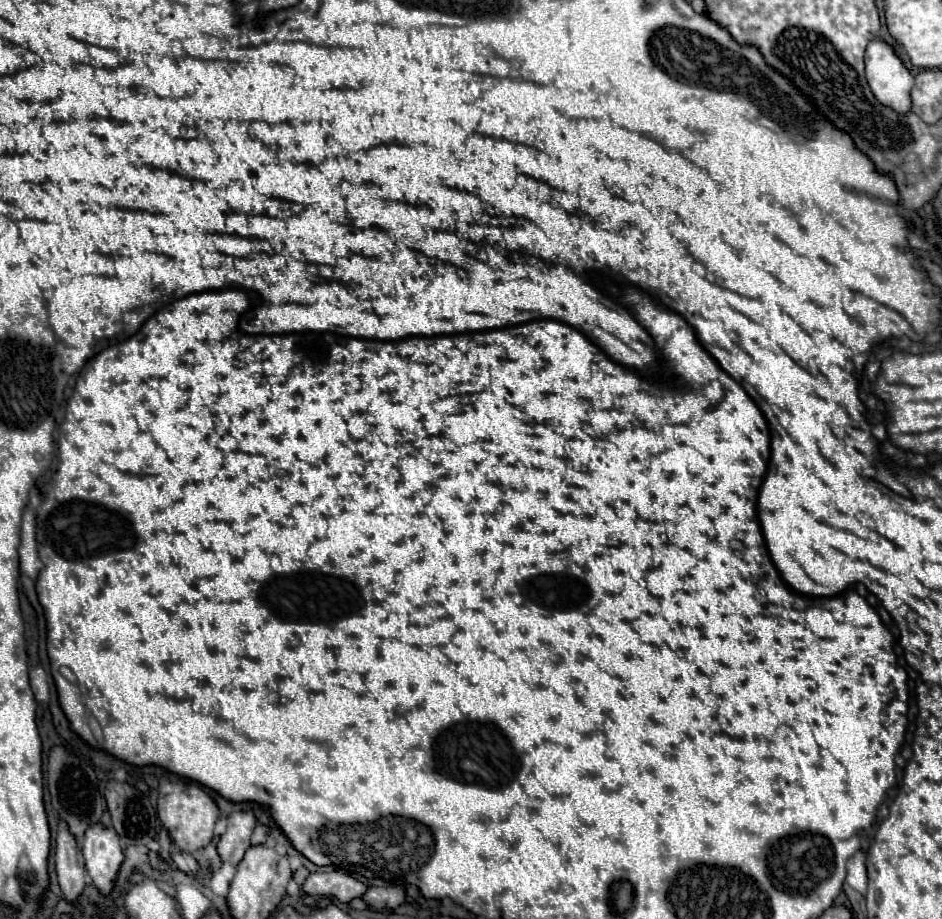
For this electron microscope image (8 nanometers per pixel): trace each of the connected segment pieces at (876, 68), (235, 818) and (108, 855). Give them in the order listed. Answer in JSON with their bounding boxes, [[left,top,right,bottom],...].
[[865,40,913,112],[217,812,255,866],[81,824,125,896]]

